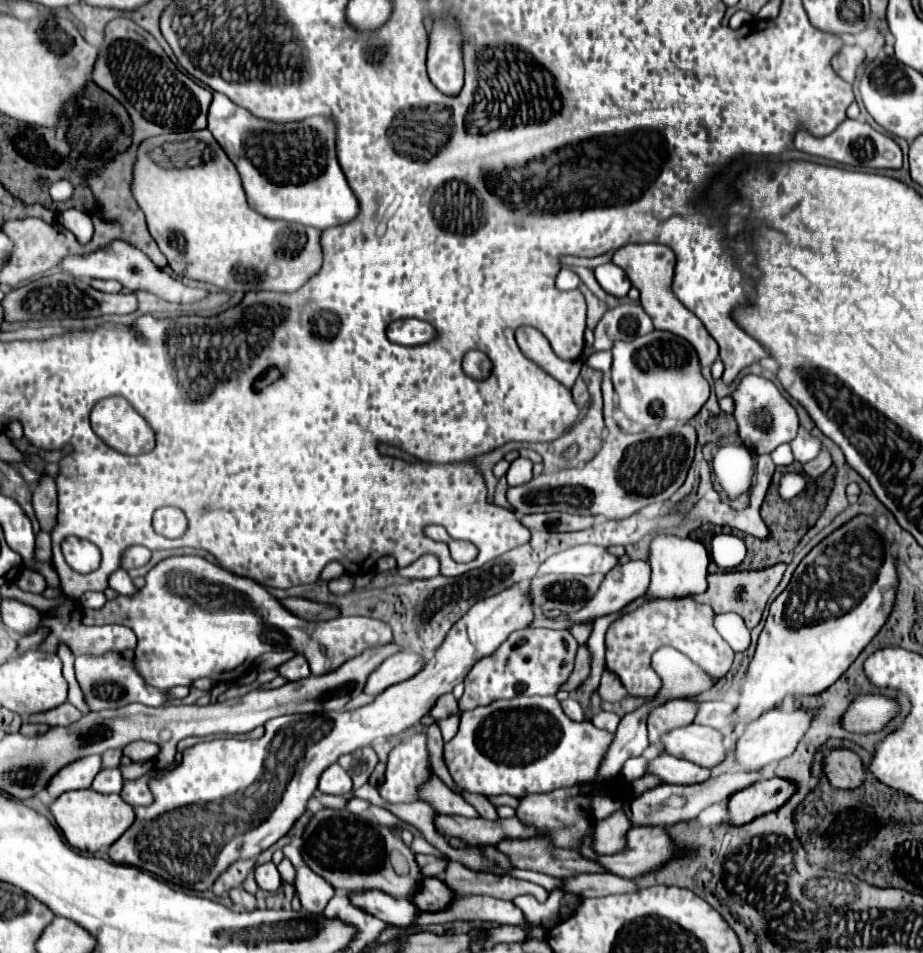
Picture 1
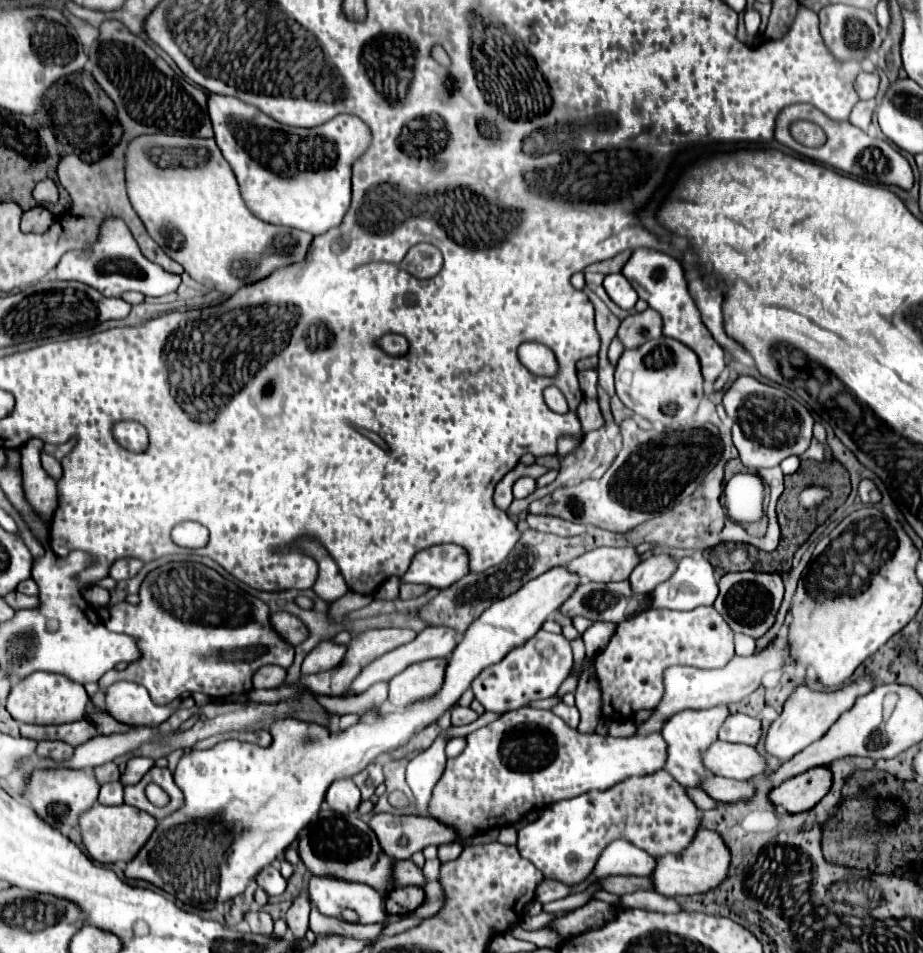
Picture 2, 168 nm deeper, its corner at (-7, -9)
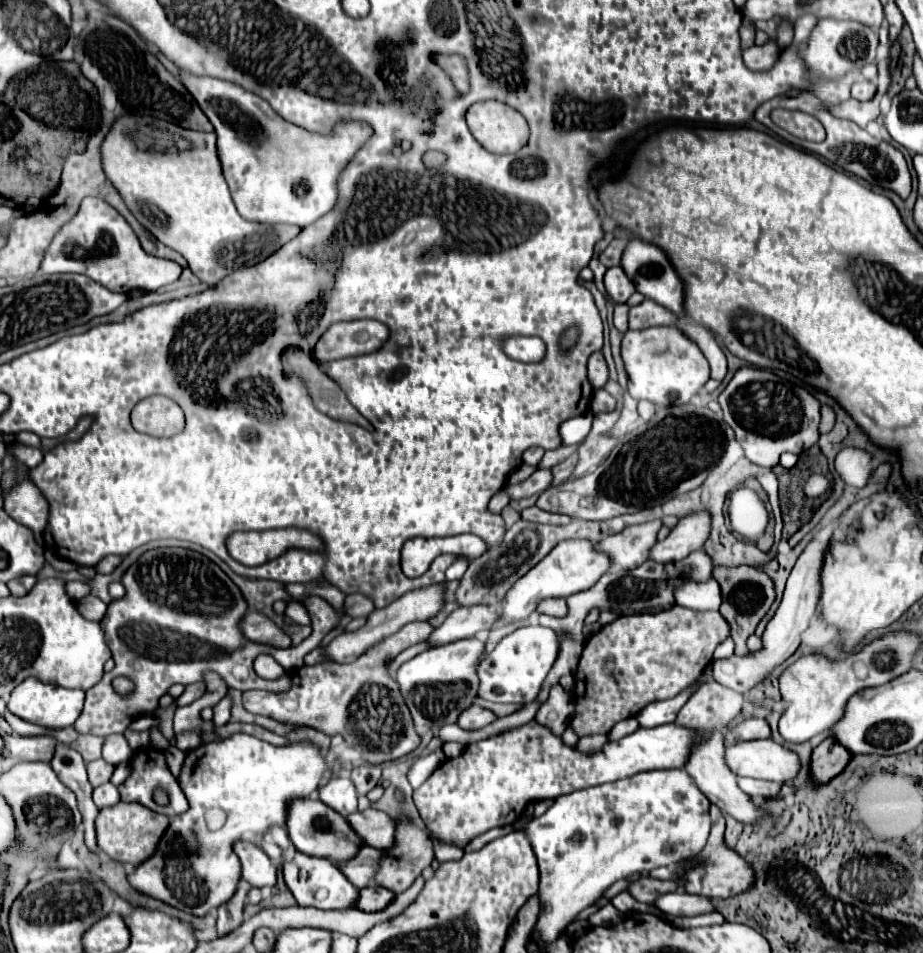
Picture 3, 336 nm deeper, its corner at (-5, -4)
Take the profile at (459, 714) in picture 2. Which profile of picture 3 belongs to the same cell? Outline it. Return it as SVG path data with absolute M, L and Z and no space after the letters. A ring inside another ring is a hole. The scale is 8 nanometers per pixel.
M470 705L468 709L464 709L458 715L458 725L462 729L480 729L484 725L488 725L490 721L494 721L496 715L488 709L482 709L480 705Z

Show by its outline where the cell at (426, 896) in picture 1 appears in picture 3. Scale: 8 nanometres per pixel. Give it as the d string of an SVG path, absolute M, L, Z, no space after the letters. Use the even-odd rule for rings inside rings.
M374 885L370 889L362 889L362 901L358 901L358 909L362 911L382 911L386 909L386 905L392 903L396 895L386 889L386 887L380 887L380 885Z

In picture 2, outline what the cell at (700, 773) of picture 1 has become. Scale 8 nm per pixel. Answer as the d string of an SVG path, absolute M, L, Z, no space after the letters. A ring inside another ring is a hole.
M720 776L704 780L704 790L718 802L736 802L756 794L756 786L752 780L730 780Z

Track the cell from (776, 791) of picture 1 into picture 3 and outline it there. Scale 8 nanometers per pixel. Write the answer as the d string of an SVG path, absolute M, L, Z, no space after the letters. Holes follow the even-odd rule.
M826 737L810 757L810 781L814 785L826 785L830 779L834 779L846 763L850 761L850 753L838 745L832 737Z

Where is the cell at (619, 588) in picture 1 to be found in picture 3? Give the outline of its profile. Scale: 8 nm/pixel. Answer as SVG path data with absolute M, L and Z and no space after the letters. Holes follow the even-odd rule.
M696 513L692 517L684 517L670 531L664 541L658 541L650 549L650 561L654 563L674 563L686 559L690 553L702 549L702 541L706 541L710 533L710 517L706 513Z

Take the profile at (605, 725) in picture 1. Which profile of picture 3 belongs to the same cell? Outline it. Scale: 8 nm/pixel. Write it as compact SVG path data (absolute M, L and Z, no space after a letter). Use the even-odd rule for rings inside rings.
M632 717L632 719L624 719L624 721L620 721L620 723L616 723L616 725L612 727L612 731L608 733L608 739L610 739L610 741L618 741L618 739L634 733L636 729L638 729L638 721L636 721L634 717Z

